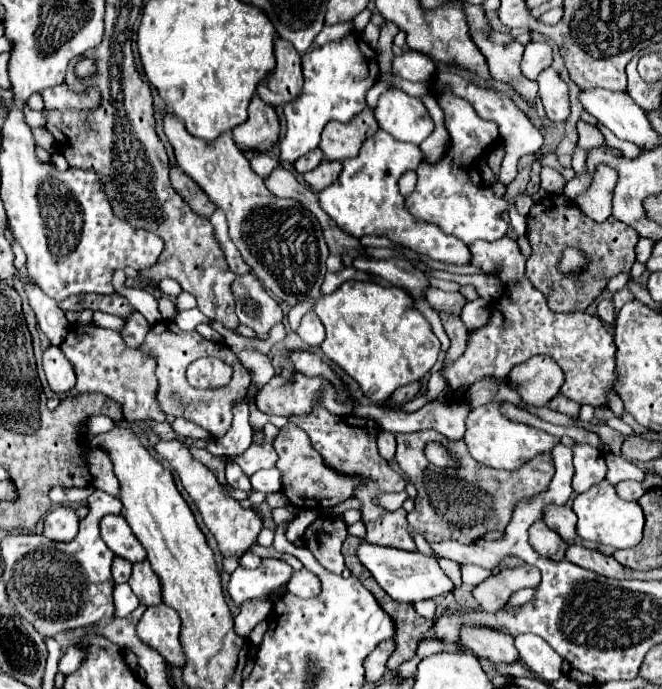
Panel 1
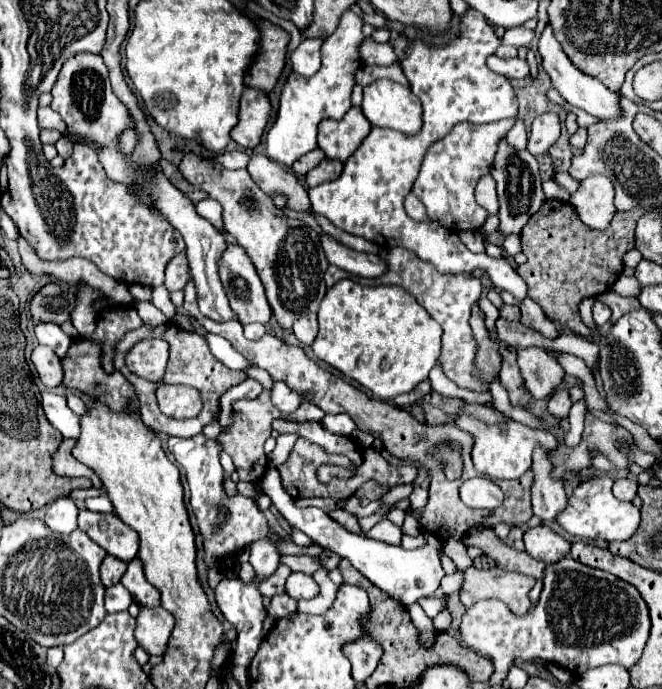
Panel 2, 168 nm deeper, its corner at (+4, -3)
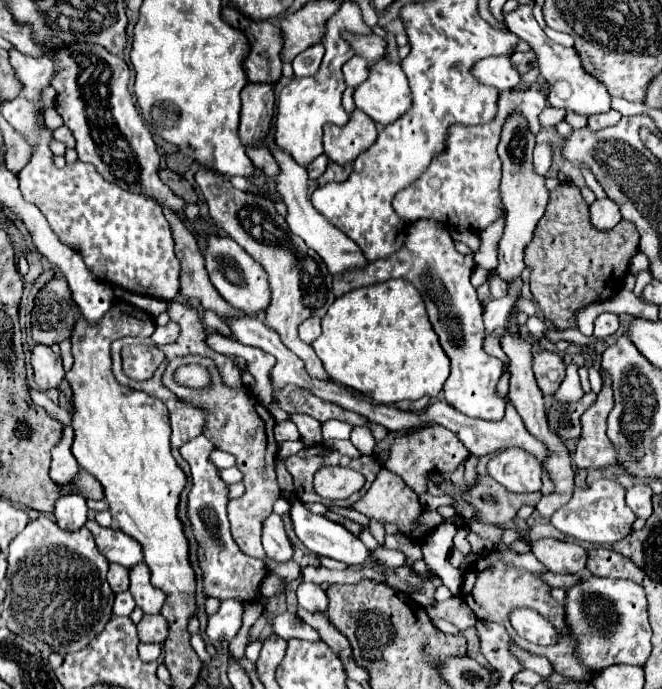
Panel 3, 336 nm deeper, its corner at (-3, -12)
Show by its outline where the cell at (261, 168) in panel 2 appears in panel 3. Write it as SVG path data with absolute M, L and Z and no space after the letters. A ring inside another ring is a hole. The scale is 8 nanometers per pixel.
M256 146L256 148L246 148L250 160L254 162L254 166L266 176L266 178L274 178L278 174L278 162L274 162L274 156L270 154L270 150L266 150L264 146Z

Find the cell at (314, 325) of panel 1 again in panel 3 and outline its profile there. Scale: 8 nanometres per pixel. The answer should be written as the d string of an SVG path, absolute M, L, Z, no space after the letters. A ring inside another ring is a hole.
M312 316L300 324L300 338L306 344L312 344L320 336L320 318Z

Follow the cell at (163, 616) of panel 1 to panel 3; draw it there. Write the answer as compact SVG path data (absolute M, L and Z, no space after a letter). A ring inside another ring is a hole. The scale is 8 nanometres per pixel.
M156 614L156 616L144 616L138 622L138 638L140 642L154 642L154 644L164 644L168 636L168 626L166 618Z

